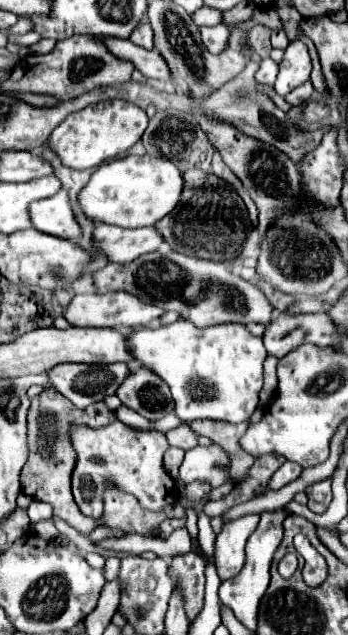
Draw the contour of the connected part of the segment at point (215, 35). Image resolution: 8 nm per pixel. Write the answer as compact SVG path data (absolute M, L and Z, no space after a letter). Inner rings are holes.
M216 25L216 27L202 27L200 29L202 33L202 41L206 45L206 49L214 55L222 53L226 47L228 47L228 37L230 37L230 31L226 29L226 25Z

